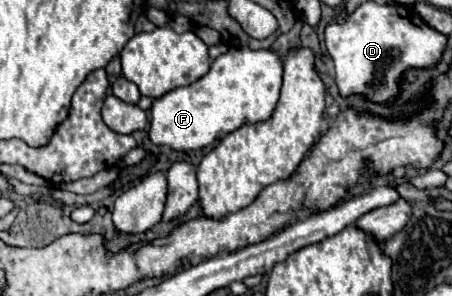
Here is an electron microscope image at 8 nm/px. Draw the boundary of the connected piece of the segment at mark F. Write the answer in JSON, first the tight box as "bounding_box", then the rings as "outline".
{"bounding_box":[148,47,282,151],"outline":[[[240,47],[240,49],[230,49],[228,53],[220,55],[218,59],[212,61],[210,71],[198,79],[196,83],[188,87],[178,87],[168,91],[164,97],[154,99],[150,107],[150,129],[148,137],[154,145],[166,145],[174,151],[196,151],[206,145],[212,145],[238,129],[244,123],[258,123],[268,119],[274,113],[278,95],[280,95],[280,85],[282,85],[282,59],[270,51],[270,49],[260,49],[252,51],[250,47]]]}

